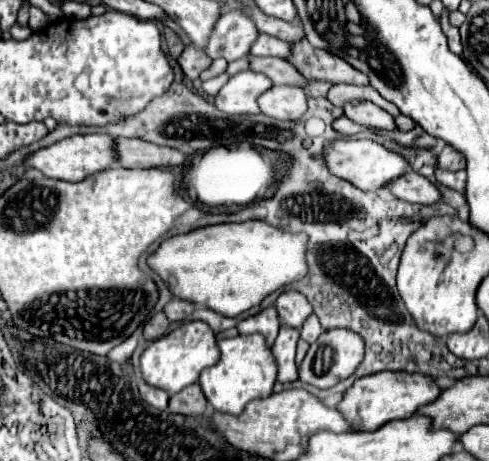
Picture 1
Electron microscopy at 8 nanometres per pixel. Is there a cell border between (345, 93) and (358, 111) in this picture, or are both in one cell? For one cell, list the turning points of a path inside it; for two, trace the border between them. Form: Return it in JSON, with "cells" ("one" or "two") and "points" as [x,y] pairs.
{"cells":"two","points":[[343,107],[349,102],[368,100],[380,106],[389,114],[392,114],[394,118]]}

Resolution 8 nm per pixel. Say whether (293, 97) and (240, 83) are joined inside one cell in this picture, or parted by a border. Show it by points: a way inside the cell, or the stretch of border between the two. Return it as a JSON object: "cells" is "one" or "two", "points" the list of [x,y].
{"cells":"two","points":[[261,113],[261,109],[257,104],[257,98],[259,98],[261,94],[264,94],[267,90],[269,90],[269,88],[272,88],[274,85]]}

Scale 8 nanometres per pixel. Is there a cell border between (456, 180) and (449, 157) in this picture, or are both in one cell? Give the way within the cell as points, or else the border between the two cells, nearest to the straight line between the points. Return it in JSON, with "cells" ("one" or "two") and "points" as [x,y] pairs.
{"cells":"two","points":[[437,167],[446,171],[453,172],[465,170]]}

